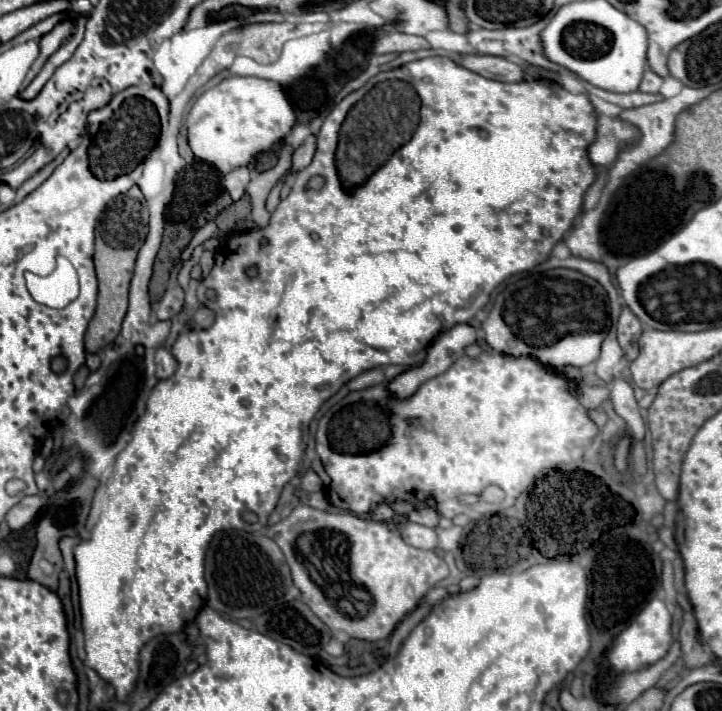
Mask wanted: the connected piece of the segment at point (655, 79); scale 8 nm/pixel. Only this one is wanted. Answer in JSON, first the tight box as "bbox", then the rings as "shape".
{"bbox":[639,70,663,94],"shape":[[[647,70],[647,72],[643,74],[643,80],[641,80],[639,90],[641,90],[641,92],[649,92],[649,94],[657,94],[659,88],[661,88],[661,84],[663,84],[663,78],[657,76],[655,72]]]}

